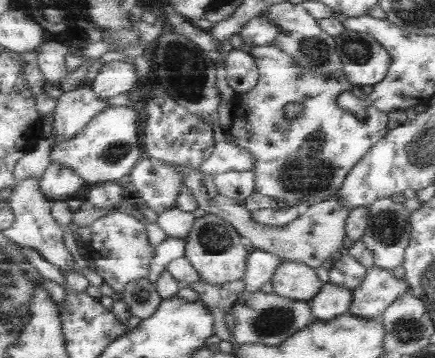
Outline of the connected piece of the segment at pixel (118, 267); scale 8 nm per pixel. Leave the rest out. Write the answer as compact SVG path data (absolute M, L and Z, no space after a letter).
M112 211L107 216L96 220L90 228L92 237L89 243L95 252L91 256L95 258L97 273L114 292L122 295L127 284L141 278L148 279L151 262L156 255L156 247L149 244L147 228L143 222L139 222L131 214Z

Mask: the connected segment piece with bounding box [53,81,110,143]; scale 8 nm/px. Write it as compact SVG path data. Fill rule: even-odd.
M84 81L76 89L63 92L53 110L56 142L75 138L108 106L107 102L99 99L92 85L87 85Z

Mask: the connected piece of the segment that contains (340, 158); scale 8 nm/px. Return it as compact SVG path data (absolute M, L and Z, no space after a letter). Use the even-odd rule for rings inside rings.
M254 46L250 53L255 57L260 72L259 82L249 92L241 93L235 103L237 116L231 120L231 128L227 129L231 140L247 149L256 158L256 190L275 200L283 201L291 206L308 207L327 200L342 188L351 169L370 152L374 146L387 136L389 132L389 116L376 106L369 104L367 115L359 120L355 114L343 110L337 104L339 94L351 92L361 100L368 100L370 95L361 90L361 85L352 83L342 72L336 75L323 75L321 70L303 72L287 51L280 46ZM289 102L302 103L305 108L302 115L295 120L285 118L285 106Z

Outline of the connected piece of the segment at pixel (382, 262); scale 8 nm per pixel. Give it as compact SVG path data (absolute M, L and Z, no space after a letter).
M389 196L376 200L367 208L369 209L369 220L362 241L373 252L375 265L387 271L402 266L407 247L410 245L412 212L404 203L395 202Z

